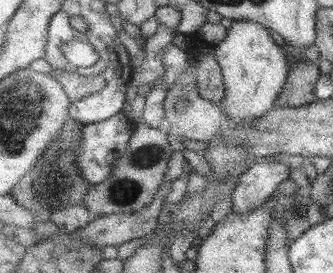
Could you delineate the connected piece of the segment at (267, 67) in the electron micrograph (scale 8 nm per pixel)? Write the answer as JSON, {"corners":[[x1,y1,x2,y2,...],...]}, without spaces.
{"corners":[[234,20,224,40,215,46,226,83,226,99,219,107,236,126,256,122,274,107,290,72,291,57,284,46,277,45,264,25,253,20]]}

